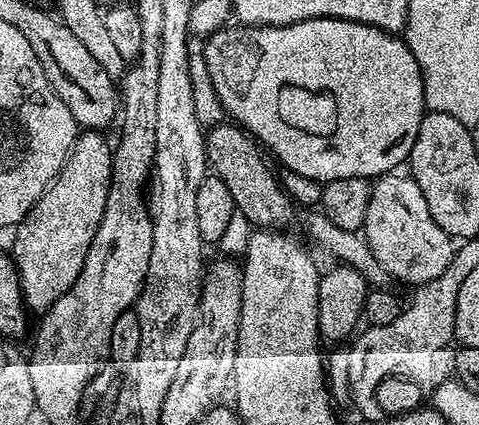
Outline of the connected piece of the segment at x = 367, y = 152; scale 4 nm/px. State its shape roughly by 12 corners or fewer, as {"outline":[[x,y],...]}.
{"outline":[[211,32],[214,96],[287,172],[377,178],[427,111],[401,35]]}

